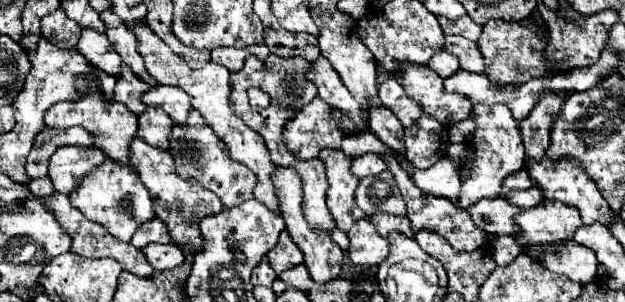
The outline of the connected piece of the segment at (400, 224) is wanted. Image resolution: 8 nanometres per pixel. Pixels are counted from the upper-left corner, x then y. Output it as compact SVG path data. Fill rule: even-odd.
M377 211L375 215L369 217L369 221L375 225L375 229L387 237L389 233L393 231L399 231L399 233L405 233L407 237L413 237L415 233L411 231L411 225L407 223L407 217L397 217L397 215L387 215L387 213L381 213Z

